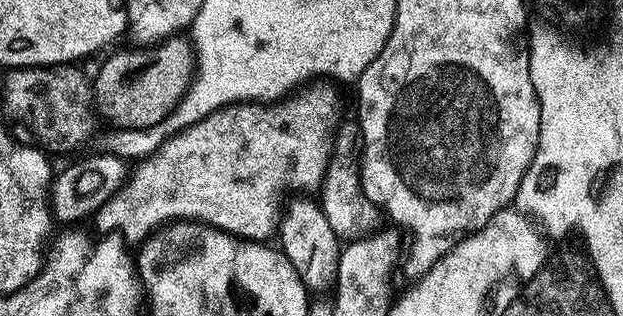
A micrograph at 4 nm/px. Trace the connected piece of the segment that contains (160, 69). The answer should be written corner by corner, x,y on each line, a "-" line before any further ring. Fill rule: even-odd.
170,38
153,50
118,50
96,76
96,108
113,129
153,128
178,106
194,75
194,49
187,39

